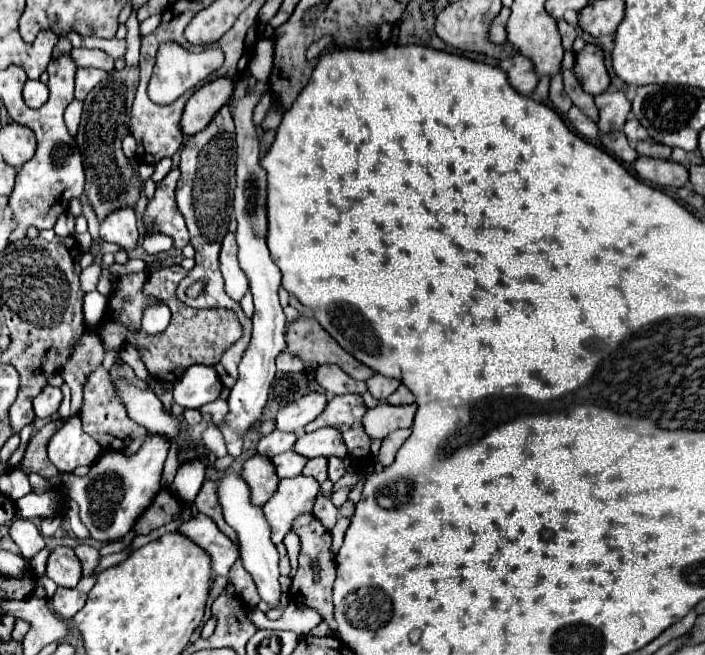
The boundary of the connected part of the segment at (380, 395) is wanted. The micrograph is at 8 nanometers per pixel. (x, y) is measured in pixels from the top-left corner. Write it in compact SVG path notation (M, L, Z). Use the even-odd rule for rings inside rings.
M376 375L376 377L370 377L370 381L366 381L366 385L368 385L368 391L376 399L382 399L384 401L388 395L392 395L400 387L400 381L398 379L392 379L392 377Z

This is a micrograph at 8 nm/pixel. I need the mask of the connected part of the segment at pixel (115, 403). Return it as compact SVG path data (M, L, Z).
M98 367L98 369L94 369L88 375L88 381L84 383L83 388L83 404L82 409L80 409L80 419L82 419L84 433L94 437L94 441L102 449L118 449L120 443L126 443L126 441L136 439L136 437L144 437L146 429L142 429L140 425L134 425L134 421L128 419L126 409L122 409L120 401L114 397L114 391L110 389L108 377L110 375L108 375L108 371L104 367Z

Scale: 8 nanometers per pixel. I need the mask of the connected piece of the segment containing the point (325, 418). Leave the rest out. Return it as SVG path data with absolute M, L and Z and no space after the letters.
M360 395L332 397L328 409L310 425L306 425L306 431L316 431L318 425L338 427L346 439L348 453L358 457L358 465L364 467L370 463L370 437L366 437L362 425L362 417L366 415L366 411L368 407L364 405L364 399Z

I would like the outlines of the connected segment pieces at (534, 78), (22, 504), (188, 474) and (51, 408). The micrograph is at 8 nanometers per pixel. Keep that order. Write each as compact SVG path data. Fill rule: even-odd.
M524 55L512 57L512 67L508 69L508 79L510 79L510 85L522 95L532 95L540 81L538 73L534 69L534 63Z
M48 491L44 495L28 493L16 501L18 517L32 519L32 517L48 517L58 511L58 505L62 501L62 495L56 491Z
M196 459L182 463L180 469L178 469L178 473L176 473L176 479L170 485L170 491L180 501L186 501L186 503L194 501L194 497L198 495L198 491L202 487L204 471L206 471L206 467L200 465L200 461L196 461Z
M46 385L46 387L36 395L36 399L34 399L36 417L40 417L40 419L52 417L52 415L58 411L60 401L62 401L62 391L60 391L60 387Z

